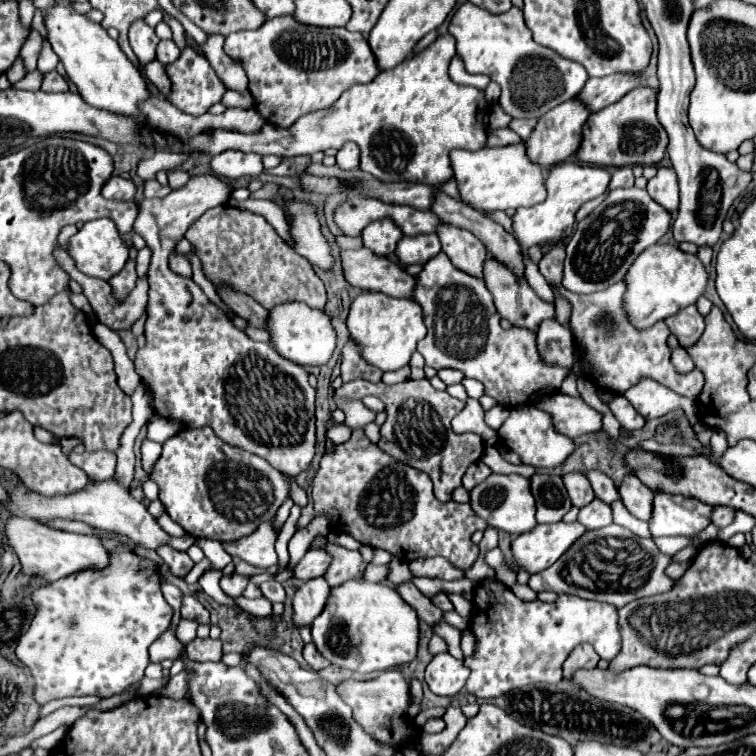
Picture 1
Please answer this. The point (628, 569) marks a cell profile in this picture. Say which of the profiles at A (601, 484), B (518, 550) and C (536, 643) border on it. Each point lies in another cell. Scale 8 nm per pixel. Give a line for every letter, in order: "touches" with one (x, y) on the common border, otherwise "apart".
A: apart
B: touches (560, 555)
C: touches (589, 599)

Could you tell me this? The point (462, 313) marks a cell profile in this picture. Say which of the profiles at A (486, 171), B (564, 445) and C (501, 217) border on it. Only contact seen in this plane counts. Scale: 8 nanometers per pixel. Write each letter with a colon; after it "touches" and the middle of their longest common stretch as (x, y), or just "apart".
A: apart
B: touches (521, 404)
C: apart

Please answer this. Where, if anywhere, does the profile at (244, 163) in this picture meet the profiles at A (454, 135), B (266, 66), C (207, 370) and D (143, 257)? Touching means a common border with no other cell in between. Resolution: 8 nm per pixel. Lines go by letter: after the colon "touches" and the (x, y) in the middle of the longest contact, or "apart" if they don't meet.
A: touches (238, 149)
B: apart
C: touches (220, 176)
D: apart

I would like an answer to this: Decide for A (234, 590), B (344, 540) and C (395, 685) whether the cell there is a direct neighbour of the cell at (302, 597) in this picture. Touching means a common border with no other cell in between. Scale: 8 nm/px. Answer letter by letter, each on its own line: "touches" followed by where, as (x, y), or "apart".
A: apart
B: apart
C: apart

